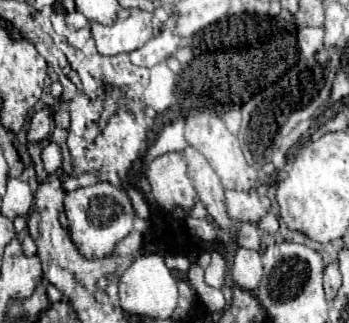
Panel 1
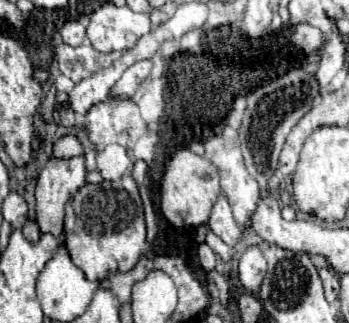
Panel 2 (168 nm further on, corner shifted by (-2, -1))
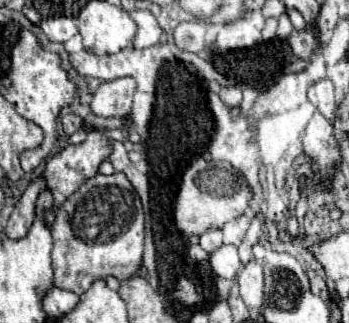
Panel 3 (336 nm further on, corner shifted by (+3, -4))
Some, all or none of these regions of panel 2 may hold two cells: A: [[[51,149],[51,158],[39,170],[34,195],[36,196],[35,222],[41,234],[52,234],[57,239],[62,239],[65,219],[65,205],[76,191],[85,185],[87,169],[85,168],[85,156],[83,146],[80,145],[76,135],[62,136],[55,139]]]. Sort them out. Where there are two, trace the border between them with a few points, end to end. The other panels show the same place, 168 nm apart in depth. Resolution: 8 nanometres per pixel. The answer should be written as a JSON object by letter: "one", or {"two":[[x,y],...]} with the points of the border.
{"A":{"two":[[82,155],[76,155],[68,159],[51,157]]}}

